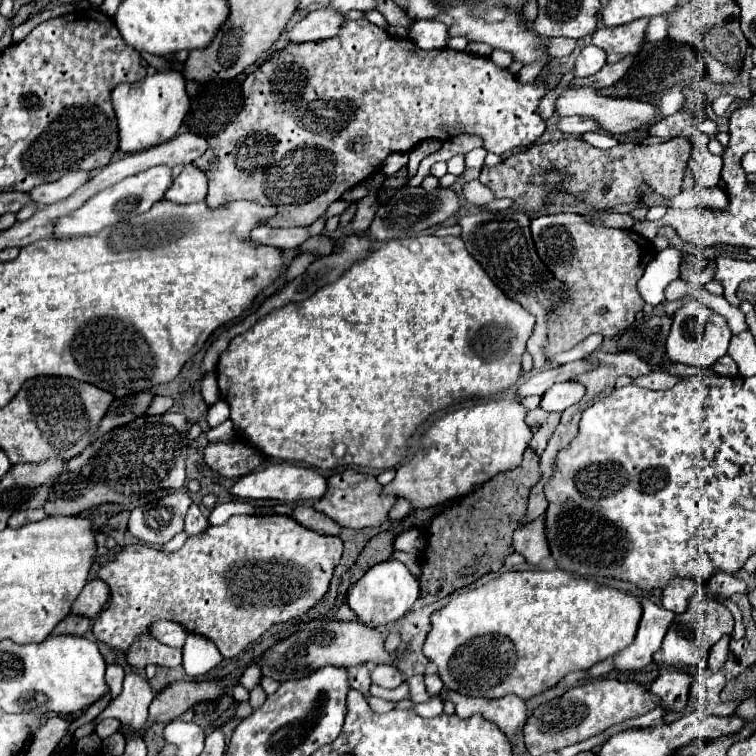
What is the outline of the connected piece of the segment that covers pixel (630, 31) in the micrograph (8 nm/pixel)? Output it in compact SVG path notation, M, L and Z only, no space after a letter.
M638 19L628 25L598 29L592 35L592 43L606 51L608 63L618 63L620 59L634 55L642 49L648 23L650 23L650 19Z

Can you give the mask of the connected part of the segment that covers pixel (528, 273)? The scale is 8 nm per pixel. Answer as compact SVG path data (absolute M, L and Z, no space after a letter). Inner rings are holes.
M480 211L458 219L462 227L460 239L466 243L468 253L482 265L482 269L492 277L492 281L510 297L516 299L526 311L536 317L536 327L528 339L528 353L534 357L534 367L546 363L544 339L546 339L546 311L558 303L562 283L552 277L552 273L540 261L534 241L530 235L530 217L526 213L508 213L508 211Z

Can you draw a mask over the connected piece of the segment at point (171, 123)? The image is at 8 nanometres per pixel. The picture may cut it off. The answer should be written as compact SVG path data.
M178 69L156 71L154 75L148 75L146 79L142 79L140 83L118 85L112 91L112 105L118 119L118 129L120 129L120 151L124 153L144 151L148 147L154 147L158 143L172 139L178 133L190 109L186 79Z

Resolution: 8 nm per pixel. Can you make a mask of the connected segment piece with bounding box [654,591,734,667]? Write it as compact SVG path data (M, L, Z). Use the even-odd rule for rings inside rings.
M696 591L690 597L688 609L682 615L674 617L674 623L670 625L660 653L654 653L654 661L658 663L668 663L668 665L696 665L696 667L706 667L706 659L708 659L708 649L726 633L730 633L734 629L734 617L732 613L722 605L716 603L712 599L704 599L700 597L700 593Z

